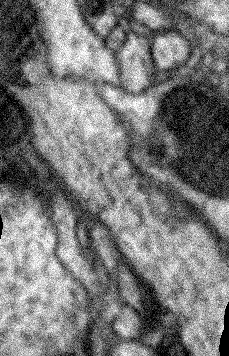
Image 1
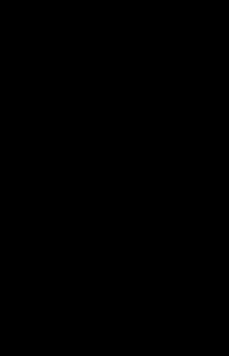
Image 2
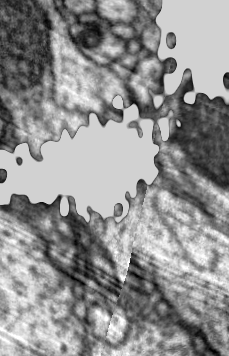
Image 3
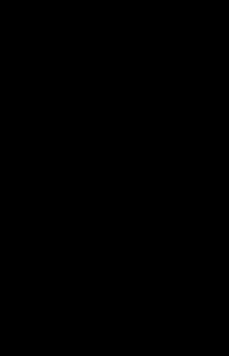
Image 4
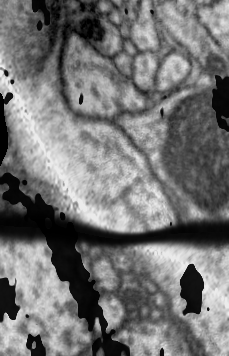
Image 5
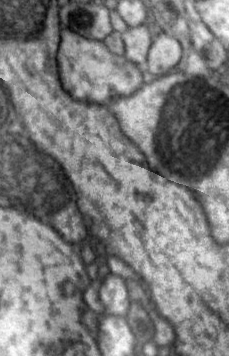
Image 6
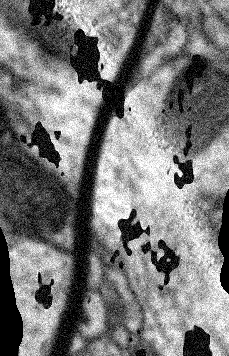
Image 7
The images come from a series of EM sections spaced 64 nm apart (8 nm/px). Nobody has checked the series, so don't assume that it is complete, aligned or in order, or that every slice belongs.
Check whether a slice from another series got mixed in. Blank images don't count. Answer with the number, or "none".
none

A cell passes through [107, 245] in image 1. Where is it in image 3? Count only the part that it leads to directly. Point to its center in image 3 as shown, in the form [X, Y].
[102, 269]

